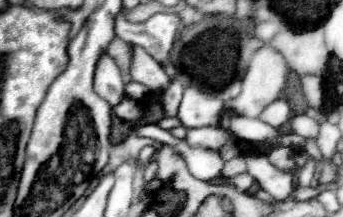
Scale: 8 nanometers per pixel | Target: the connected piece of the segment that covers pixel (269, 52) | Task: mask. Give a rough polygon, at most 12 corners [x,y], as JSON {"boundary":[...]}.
{"boundary":[[263,44],[243,76],[241,94],[229,104],[257,118],[279,98],[287,62]]}

